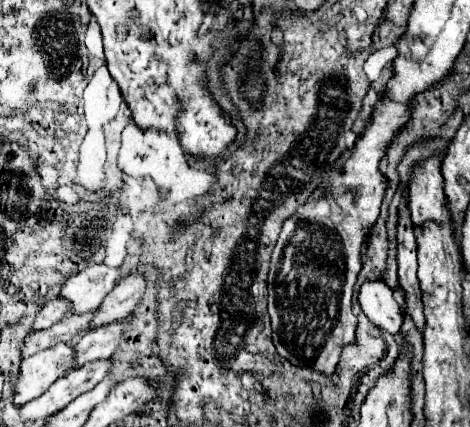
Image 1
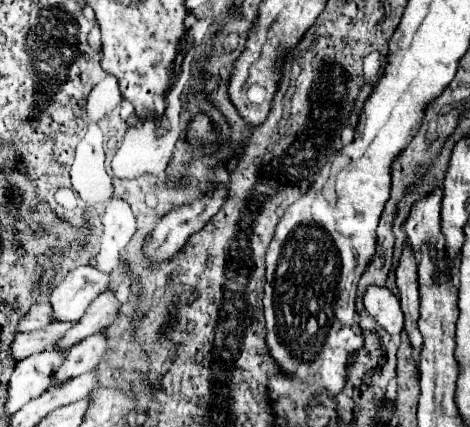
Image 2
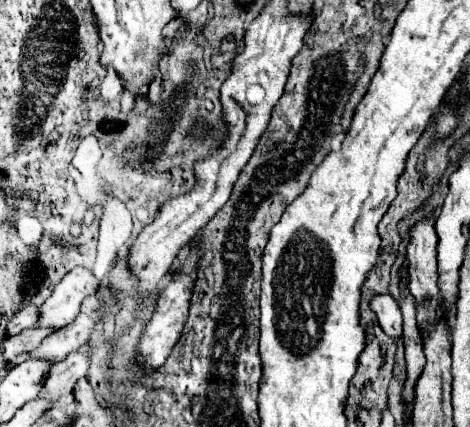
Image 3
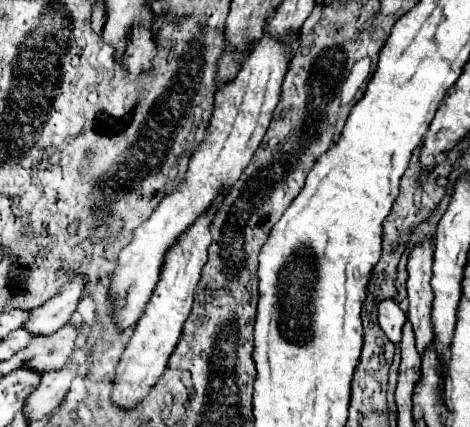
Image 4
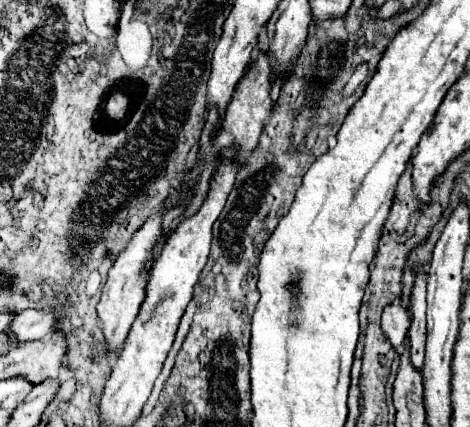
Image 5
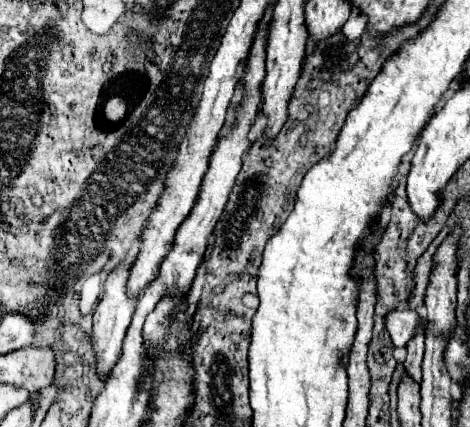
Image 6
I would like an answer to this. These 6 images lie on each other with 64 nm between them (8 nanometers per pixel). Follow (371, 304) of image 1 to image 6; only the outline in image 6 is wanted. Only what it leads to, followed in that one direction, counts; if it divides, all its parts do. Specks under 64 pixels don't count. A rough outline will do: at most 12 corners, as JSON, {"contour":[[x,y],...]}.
{"contour":[[404,308],[386,316],[394,346],[406,346],[428,320]]}

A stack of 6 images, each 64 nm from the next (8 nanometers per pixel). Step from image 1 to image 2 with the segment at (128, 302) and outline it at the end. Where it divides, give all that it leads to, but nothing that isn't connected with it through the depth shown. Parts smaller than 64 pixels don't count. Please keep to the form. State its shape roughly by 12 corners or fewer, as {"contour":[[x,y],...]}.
{"contour":[[102,292],[54,348],[66,352],[116,320],[120,302]]}

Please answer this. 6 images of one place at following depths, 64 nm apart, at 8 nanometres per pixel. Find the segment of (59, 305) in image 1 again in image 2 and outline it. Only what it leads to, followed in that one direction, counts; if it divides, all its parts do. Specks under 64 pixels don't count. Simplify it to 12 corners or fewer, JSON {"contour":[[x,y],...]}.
{"contour":[[48,302],[34,304],[20,320],[20,332],[38,330],[50,320]]}

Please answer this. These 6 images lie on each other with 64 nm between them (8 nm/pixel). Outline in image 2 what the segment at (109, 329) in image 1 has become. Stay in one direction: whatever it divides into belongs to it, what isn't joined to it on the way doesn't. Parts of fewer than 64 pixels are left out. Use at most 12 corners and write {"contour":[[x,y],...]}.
{"contour":[[106,334],[72,346],[54,372],[60,386],[94,370],[106,352]]}

